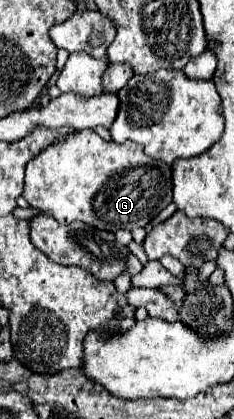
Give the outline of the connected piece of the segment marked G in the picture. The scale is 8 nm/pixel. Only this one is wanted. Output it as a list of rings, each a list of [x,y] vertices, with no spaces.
[[[81,129],[57,139],[47,149],[41,149],[29,163],[25,175],[25,199],[31,207],[49,213],[61,225],[71,221],[83,221],[97,229],[117,231],[145,227],[153,217],[159,215],[171,201],[171,167],[147,157],[135,141],[125,141],[117,145],[115,141],[103,141],[93,129]]]

